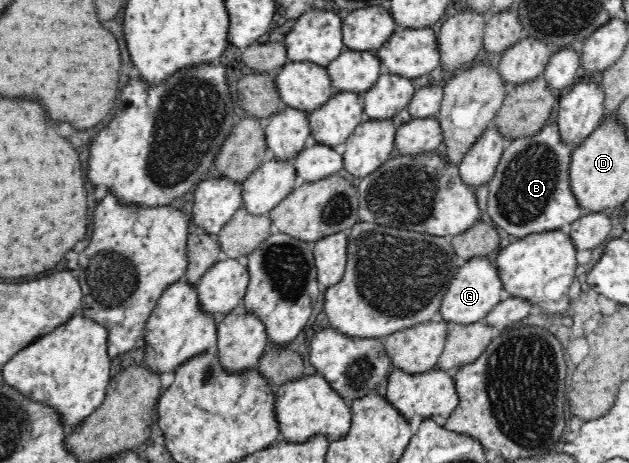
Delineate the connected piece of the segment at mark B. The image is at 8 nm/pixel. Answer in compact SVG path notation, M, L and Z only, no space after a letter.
M545 125L528 138L516 138L504 150L488 185L486 218L520 240L528 234L567 229L586 214L571 191L569 166L574 146L564 144L557 125Z

